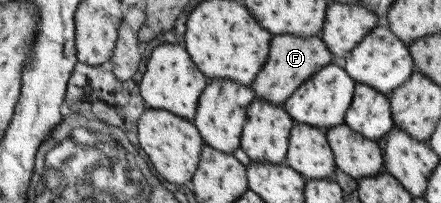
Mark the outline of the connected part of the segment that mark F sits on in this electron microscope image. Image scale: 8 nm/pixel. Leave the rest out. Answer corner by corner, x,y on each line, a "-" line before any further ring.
321,34
315,35
315,37
299,37
299,35
272,36
269,57
250,87
255,91
257,100
263,99
271,105
282,106
287,97
291,97
291,94
300,85
303,85
304,81
313,76
314,72
335,62
335,57
327,49
325,41
321,39

